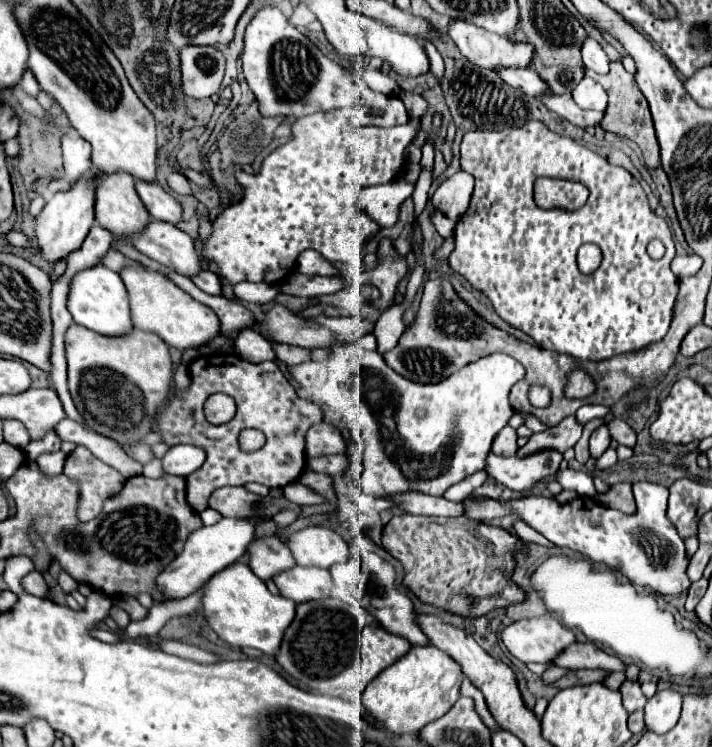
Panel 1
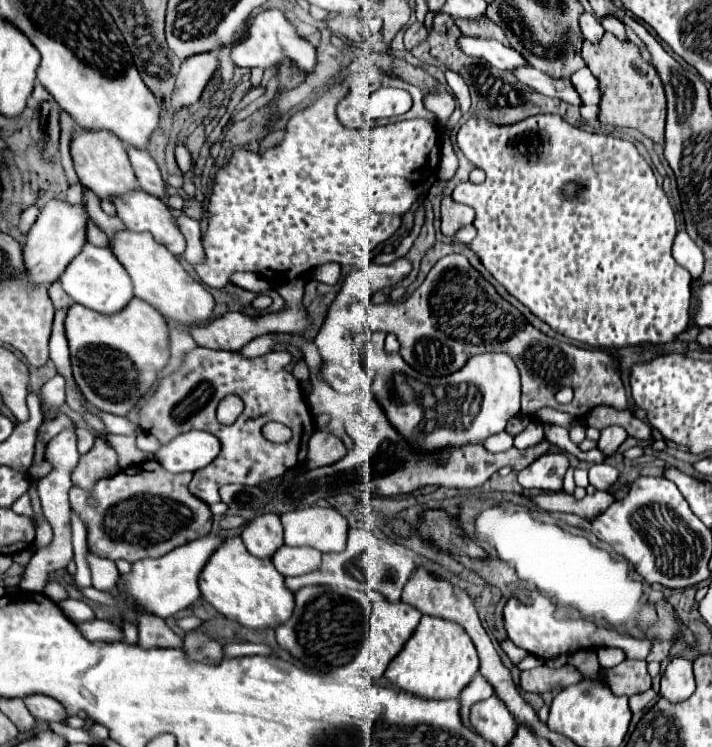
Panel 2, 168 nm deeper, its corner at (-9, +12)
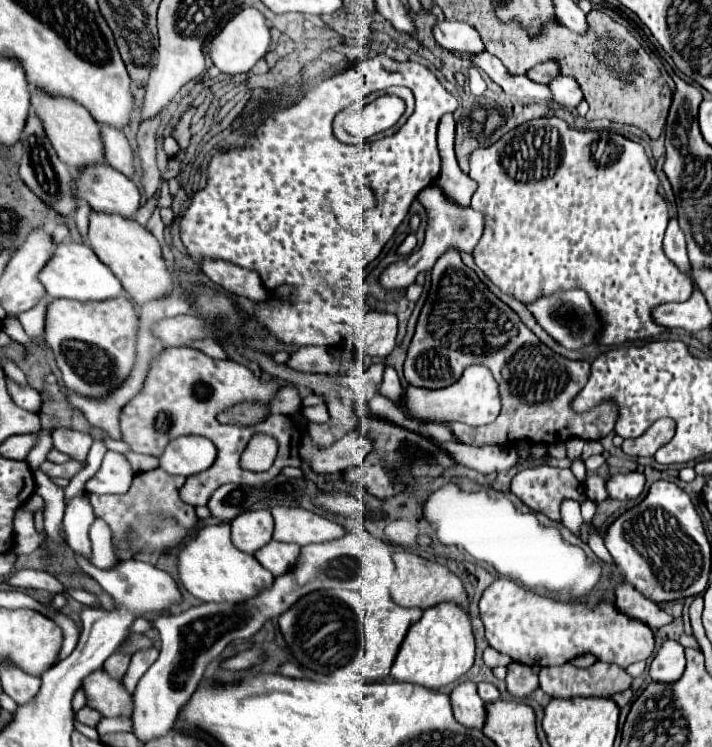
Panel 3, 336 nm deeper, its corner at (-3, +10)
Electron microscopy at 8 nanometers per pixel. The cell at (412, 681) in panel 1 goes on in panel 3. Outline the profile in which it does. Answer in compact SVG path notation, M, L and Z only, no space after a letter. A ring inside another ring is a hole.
M440 602L426 608L422 618L410 626L400 652L394 660L390 676L398 682L422 684L424 688L438 690L458 678L462 678L474 664L474 634L470 616L456 602Z

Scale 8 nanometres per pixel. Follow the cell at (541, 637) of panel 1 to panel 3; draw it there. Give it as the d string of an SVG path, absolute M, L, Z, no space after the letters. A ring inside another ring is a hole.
M496 578L480 598L480 618L488 644L510 656L514 662L558 666L580 654L592 654L602 662L614 662L620 668L646 660L654 650L654 634L650 626L628 618L606 600L590 608L584 602L560 602L538 596L514 580Z

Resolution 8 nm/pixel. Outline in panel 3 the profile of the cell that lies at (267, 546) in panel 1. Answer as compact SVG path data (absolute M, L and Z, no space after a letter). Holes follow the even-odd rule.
M250 510L234 518L230 526L234 546L246 554L254 554L272 540L274 520L270 510Z

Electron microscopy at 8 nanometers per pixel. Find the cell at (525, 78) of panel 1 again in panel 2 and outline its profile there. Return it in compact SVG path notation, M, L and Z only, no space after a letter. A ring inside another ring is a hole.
M462 36L460 38L460 48L468 56L484 58L492 66L500 70L516 70L522 66L528 66L522 54L518 54L514 48L508 48L500 44L498 40L486 40L486 38L472 38L472 36Z

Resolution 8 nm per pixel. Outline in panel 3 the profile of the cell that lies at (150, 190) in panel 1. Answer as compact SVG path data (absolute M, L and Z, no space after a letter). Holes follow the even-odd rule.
M100 126L100 136L102 136L102 144L104 144L106 162L130 178L134 174L134 166L132 166L134 152L132 152L126 136L122 134L122 130L118 130L114 126Z

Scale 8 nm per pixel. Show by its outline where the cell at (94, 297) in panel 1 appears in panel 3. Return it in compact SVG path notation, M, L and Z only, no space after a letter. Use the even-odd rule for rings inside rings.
M70 242L70 244L58 244L42 272L38 274L38 280L46 288L46 294L52 298L70 298L70 300L80 300L80 302L90 302L90 300L106 300L106 298L116 298L124 294L122 284L118 278L106 268L98 256L92 252L90 246L82 242Z

